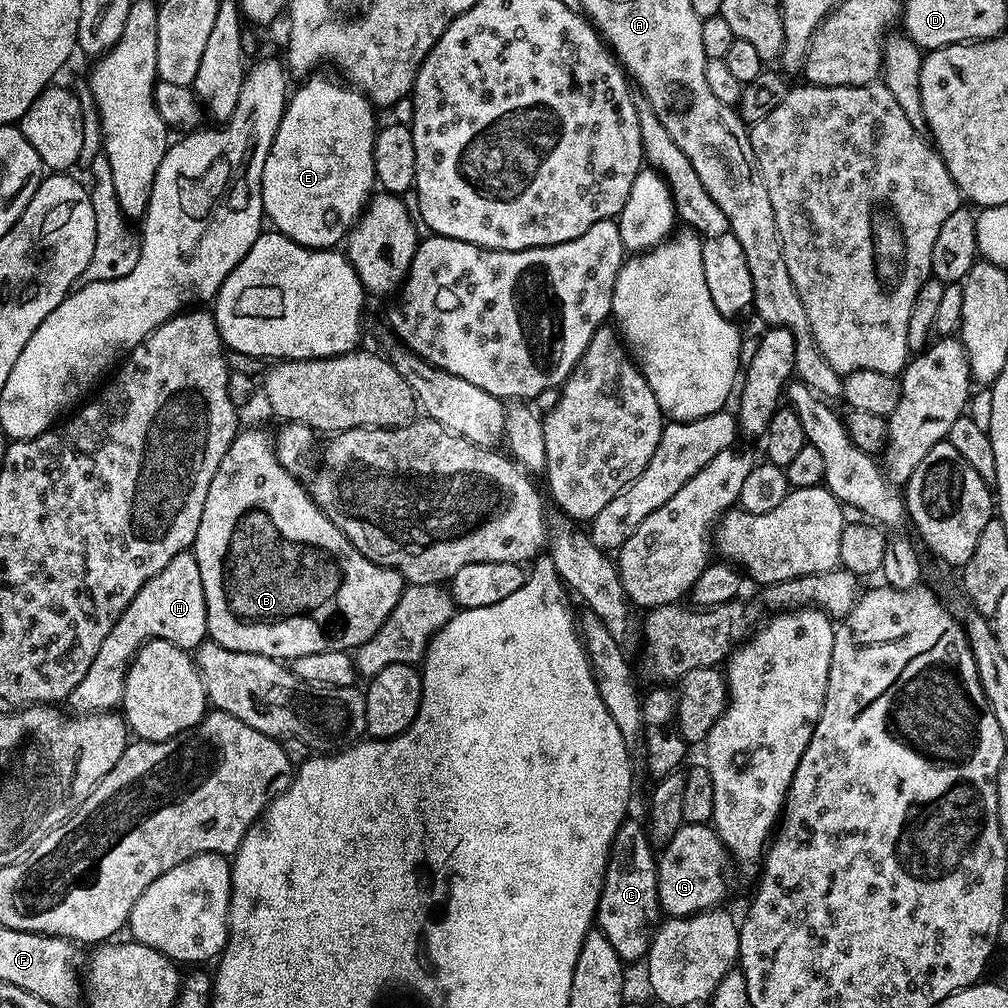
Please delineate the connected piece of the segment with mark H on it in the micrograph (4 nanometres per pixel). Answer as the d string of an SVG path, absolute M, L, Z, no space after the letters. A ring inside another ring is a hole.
M191 551L180 552L154 578L150 578L134 594L130 606L118 618L118 622L106 634L86 678L74 686L66 704L73 713L111 712L121 707L124 698L124 679L136 651L148 640L168 640L181 646L199 646L208 636L206 598L202 590L202 574L198 574L198 562Z

